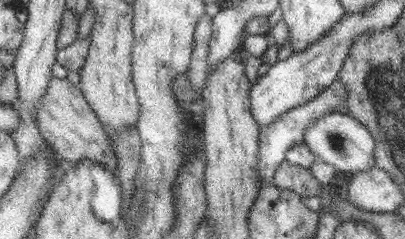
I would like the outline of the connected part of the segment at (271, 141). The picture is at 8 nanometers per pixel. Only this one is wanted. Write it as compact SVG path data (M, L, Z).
M334 79L325 89L322 89L314 98L304 101L301 105L289 109L283 113L271 124L261 126L258 134L258 156L256 163L257 177L261 181L261 185L270 183L272 175L275 173L277 166L284 160L286 149L289 149L293 144L302 142L302 137L305 130L321 117L334 113L337 107L343 107L346 103L348 93L344 85L338 80Z

